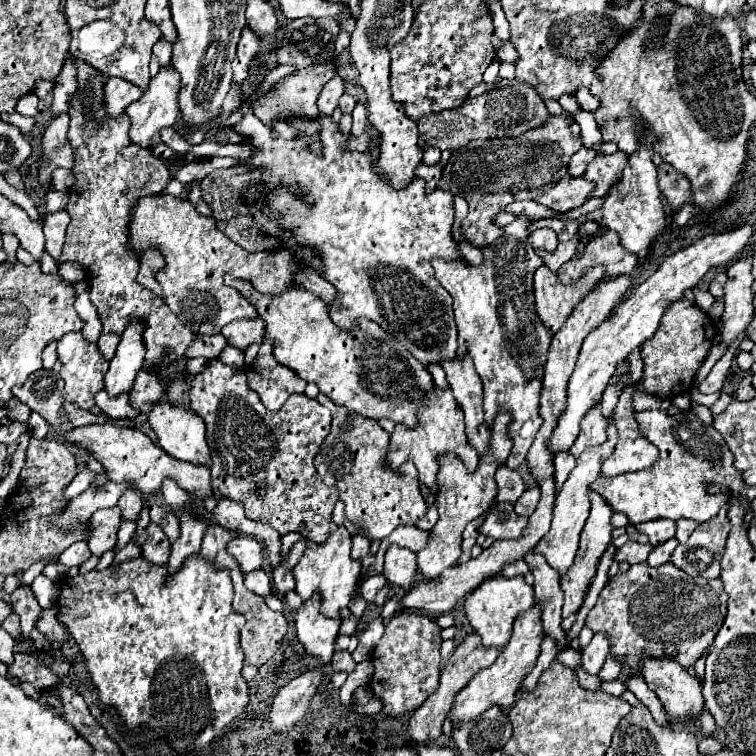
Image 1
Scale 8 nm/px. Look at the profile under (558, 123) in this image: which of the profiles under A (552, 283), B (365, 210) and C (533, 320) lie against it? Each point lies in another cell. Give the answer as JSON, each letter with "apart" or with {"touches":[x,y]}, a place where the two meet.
{"A":"apart","B":{"touches":[446,190]},"C":{"touches":[495,239]}}

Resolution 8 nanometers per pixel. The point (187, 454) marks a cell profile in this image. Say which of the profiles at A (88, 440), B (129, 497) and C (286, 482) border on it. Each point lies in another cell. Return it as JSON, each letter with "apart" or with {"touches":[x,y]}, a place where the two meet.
{"A":{"touches":[179,459]},"B":"apart","C":{"touches":[205,433]}}

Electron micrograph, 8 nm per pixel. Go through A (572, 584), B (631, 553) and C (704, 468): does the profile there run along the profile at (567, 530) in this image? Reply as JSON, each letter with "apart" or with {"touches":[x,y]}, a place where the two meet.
{"A":{"touches":[580,532]},"B":"apart","C":{"touches":[593,481]}}

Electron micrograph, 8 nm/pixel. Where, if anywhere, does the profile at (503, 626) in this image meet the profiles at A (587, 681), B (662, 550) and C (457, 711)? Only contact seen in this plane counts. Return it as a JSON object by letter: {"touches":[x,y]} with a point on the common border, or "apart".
{"A":"apart","B":"apart","C":{"touches":[512,624]}}

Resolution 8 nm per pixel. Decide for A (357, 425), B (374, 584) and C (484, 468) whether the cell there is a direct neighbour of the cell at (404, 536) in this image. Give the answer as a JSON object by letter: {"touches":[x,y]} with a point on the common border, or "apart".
{"A":{"touches":[396,528]},"B":{"touches":[373,574]},"C":{"touches":[424,545]}}

